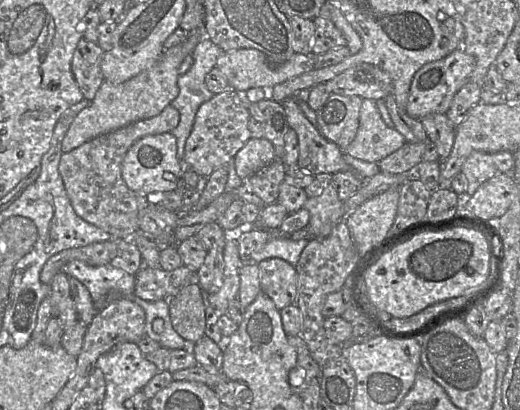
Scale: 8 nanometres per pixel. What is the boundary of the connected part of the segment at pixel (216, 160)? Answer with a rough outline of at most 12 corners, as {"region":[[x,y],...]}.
{"region":[[227,88],[201,104],[182,163],[199,177],[226,167],[251,138]]}

